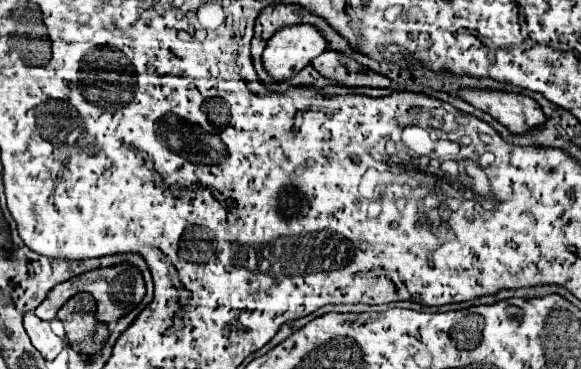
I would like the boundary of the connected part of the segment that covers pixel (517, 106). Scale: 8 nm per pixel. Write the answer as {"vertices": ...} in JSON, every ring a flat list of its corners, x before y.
{"vertices":[[460,90,460,98,496,118,512,134,530,132,546,122,542,108,528,96,490,90]]}

